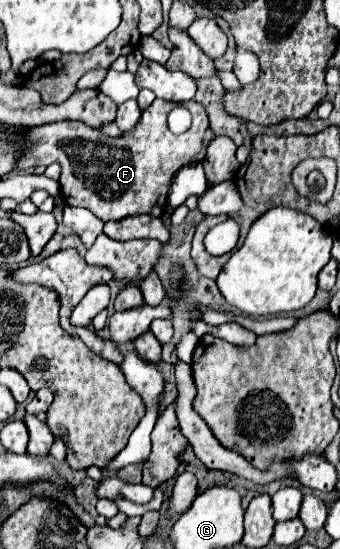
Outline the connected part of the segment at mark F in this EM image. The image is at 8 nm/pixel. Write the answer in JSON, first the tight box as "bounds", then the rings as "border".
{"bounds":[18,98,214,222],"border":[[[156,98],[152,106],[142,112],[140,124],[120,138],[104,136],[100,130],[68,120],[30,128],[22,140],[26,152],[18,160],[18,168],[36,168],[60,162],[62,172],[58,182],[62,184],[66,204],[86,208],[102,222],[138,214],[160,216],[166,208],[168,184],[176,170],[192,162],[202,162],[208,144],[214,140],[207,113],[195,100],[184,102],[184,108],[188,108],[192,115],[190,130],[180,136],[172,134],[166,116],[174,106],[182,104]]]}

